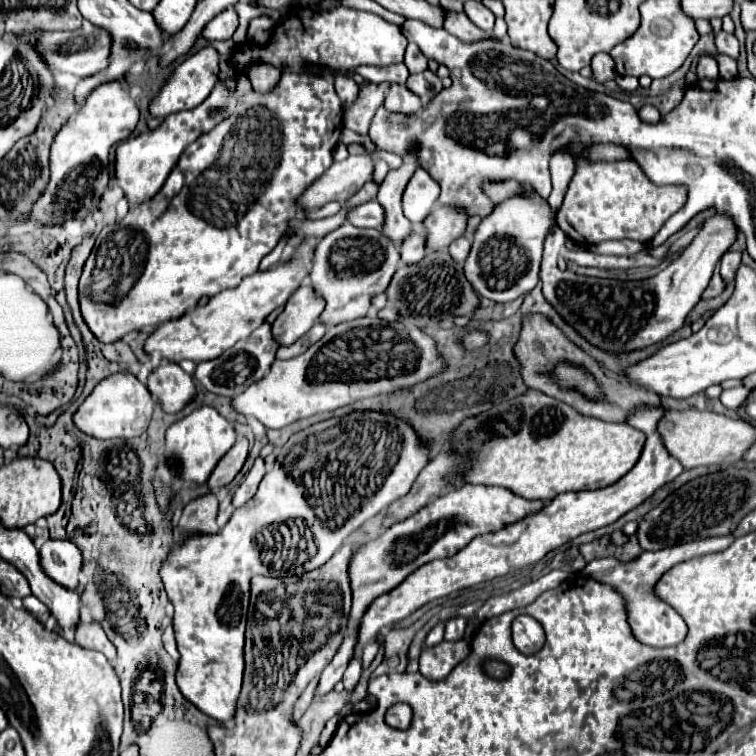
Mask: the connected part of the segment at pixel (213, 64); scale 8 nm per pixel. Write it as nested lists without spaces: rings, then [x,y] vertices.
[[[204,46],[202,50],[186,56],[186,60],[182,64],[178,64],[172,70],[172,74],[166,78],[160,92],[150,100],[150,104],[148,104],[150,114],[154,118],[164,118],[164,116],[174,114],[174,112],[192,110],[200,102],[204,102],[208,98],[208,94],[212,92],[216,80],[218,80],[218,72],[220,72],[218,64],[220,64],[220,56],[218,56],[216,48],[212,48],[212,46]]]

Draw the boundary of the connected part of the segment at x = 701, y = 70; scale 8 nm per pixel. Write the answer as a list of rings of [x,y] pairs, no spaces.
[[[702,56],[698,60],[698,66],[696,66],[696,72],[698,72],[698,78],[708,78],[708,80],[716,80],[718,78],[718,62],[712,58],[712,56]]]

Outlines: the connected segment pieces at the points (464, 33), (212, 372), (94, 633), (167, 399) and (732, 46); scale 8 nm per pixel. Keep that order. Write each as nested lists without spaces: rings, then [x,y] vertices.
[[[446,12],[444,30],[450,32],[452,36],[460,38],[462,42],[478,42],[478,40],[492,38],[492,34],[488,34],[488,32],[480,30],[478,26],[474,26],[474,22],[470,22],[470,18],[466,18],[464,12],[460,12],[460,14]]]
[[[264,322],[248,338],[244,338],[242,342],[236,342],[236,346],[226,350],[220,358],[214,358],[210,362],[200,362],[196,372],[194,372],[194,380],[202,388],[206,388],[208,392],[214,392],[218,396],[236,398],[250,384],[258,382],[270,370],[270,364],[272,364],[272,360],[276,356],[276,350],[278,350],[278,342],[276,342],[276,338],[272,334],[272,324]]]
[[[80,622],[76,626],[76,644],[82,646],[82,648],[86,648],[86,650],[102,652],[108,658],[108,662],[112,662],[112,664],[116,660],[116,648],[114,648],[114,644],[106,638],[104,630],[96,622],[92,622],[92,624]]]
[[[160,362],[160,366],[156,366],[148,376],[148,390],[152,392],[154,398],[160,400],[166,412],[180,412],[196,394],[192,376],[188,376],[176,362]]]
[[[724,30],[716,36],[716,48],[718,48],[720,54],[730,56],[734,60],[740,56],[740,44],[738,44],[736,36],[734,34],[726,34]]]

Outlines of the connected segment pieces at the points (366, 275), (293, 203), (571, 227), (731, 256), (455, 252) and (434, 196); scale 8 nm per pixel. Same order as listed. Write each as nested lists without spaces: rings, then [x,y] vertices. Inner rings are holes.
[[[346,222],[334,232],[326,234],[316,244],[314,268],[310,272],[314,290],[326,300],[320,320],[326,326],[334,326],[336,322],[366,316],[370,298],[386,290],[392,274],[398,268],[398,262],[400,250],[394,246],[394,242],[386,236],[368,236],[368,228],[356,228]]]
[[[286,72],[286,74],[282,74],[278,86],[270,94],[252,92],[246,98],[242,98],[242,102],[238,102],[236,112],[230,118],[220,122],[214,130],[210,130],[210,134],[204,134],[204,138],[198,138],[198,142],[190,144],[184,150],[182,158],[170,172],[170,178],[166,180],[166,184],[154,198],[150,198],[148,202],[142,202],[138,206],[132,206],[128,210],[128,214],[116,224],[116,230],[110,236],[106,236],[104,242],[100,242],[100,246],[96,240],[92,256],[90,256],[90,260],[86,260],[86,266],[84,266],[84,272],[80,278],[82,316],[88,324],[88,328],[96,334],[96,338],[102,342],[116,342],[116,340],[124,338],[124,334],[128,334],[130,330],[142,330],[142,328],[156,326],[156,324],[162,324],[172,318],[180,318],[186,310],[194,308],[202,296],[214,296],[220,290],[234,288],[240,284],[242,278],[256,272],[260,266],[260,260],[274,250],[274,246],[278,244],[282,234],[288,230],[288,222],[294,220],[294,216],[298,212],[298,198],[304,194],[304,190],[314,180],[318,180],[332,166],[332,162],[334,162],[332,150],[340,140],[340,132],[342,132],[342,102],[334,90],[334,82],[330,82],[326,78],[308,76],[308,74],[296,76],[296,74]]]
[[[578,160],[576,174],[566,190],[562,206],[556,212],[556,222],[564,234],[580,246],[624,238],[648,244],[662,224],[686,204],[686,198],[686,186],[654,186],[642,172],[636,172],[636,164],[632,160]],[[560,216],[566,224],[560,224]]]
[[[728,250],[722,260],[720,260],[720,274],[726,282],[732,282],[734,278],[734,270],[740,266],[740,252],[732,252]]]
[[[460,236],[460,238],[456,238],[456,242],[454,242],[454,244],[450,244],[450,254],[452,254],[456,260],[464,262],[464,260],[466,260],[466,256],[468,256],[468,252],[470,252],[470,246],[472,246],[470,238]]]
[[[418,168],[404,190],[404,198],[402,198],[404,216],[414,226],[422,224],[424,218],[432,212],[434,204],[438,202],[438,196],[440,196],[438,182],[428,174],[428,170]]]

